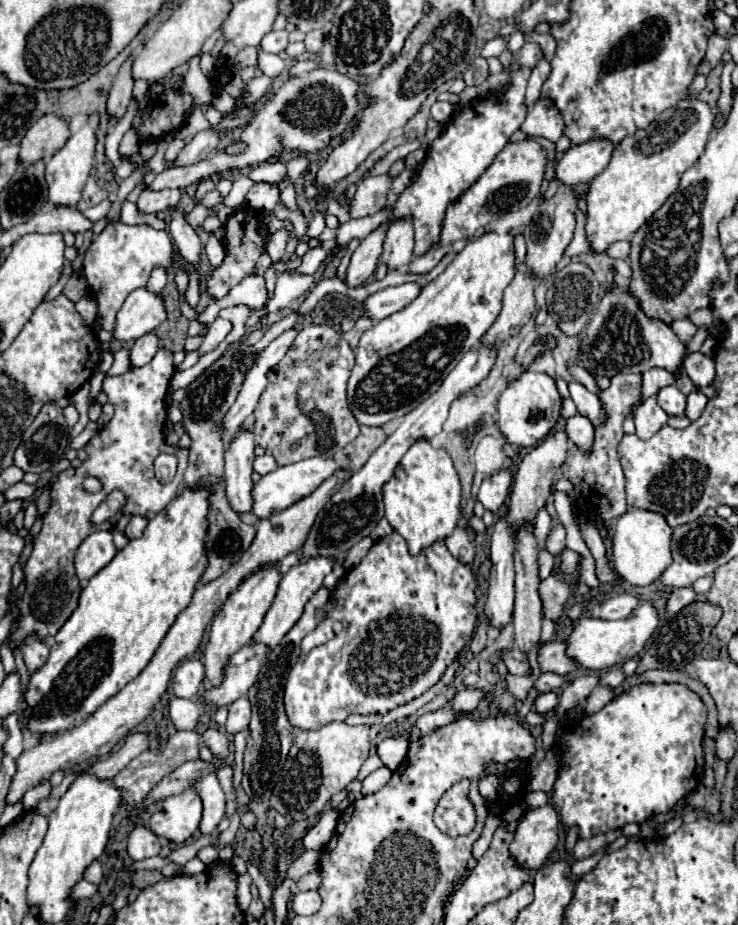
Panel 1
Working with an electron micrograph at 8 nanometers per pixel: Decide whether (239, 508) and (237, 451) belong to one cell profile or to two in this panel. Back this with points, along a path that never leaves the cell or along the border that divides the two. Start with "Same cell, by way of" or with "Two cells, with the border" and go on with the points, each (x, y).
Same cell, by way of (242, 506), (241, 469)

